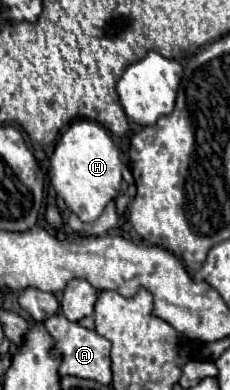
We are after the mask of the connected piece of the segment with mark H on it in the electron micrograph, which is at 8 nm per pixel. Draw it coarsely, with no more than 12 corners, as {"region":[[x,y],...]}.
{"region":[[99,123],[59,137],[49,181],[81,221],[119,195],[123,163]]}

